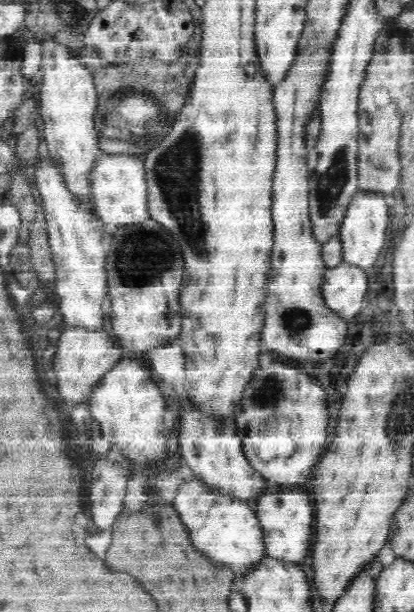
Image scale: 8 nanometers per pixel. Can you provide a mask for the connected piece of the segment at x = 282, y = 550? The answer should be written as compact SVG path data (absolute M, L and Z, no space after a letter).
M301 490L267 493L252 505L264 530L266 556L294 565L297 565L297 562L304 562L305 558L311 554L313 520L315 520L315 512L313 512L313 506L309 504L307 494Z

